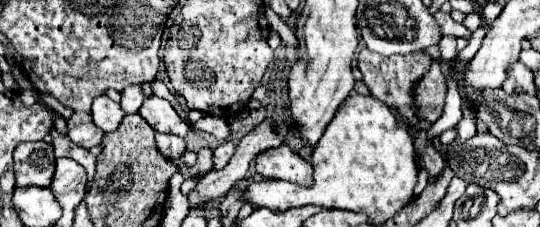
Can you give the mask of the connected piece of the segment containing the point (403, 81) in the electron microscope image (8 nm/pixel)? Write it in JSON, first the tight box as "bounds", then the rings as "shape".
{"bounds":[357,49,431,121],"shape":[[[363,49],[359,55],[357,55],[357,65],[363,73],[363,81],[367,83],[367,87],[371,89],[371,93],[381,99],[385,105],[389,107],[395,107],[405,119],[413,121],[417,119],[415,117],[415,107],[413,107],[413,101],[411,101],[411,89],[413,89],[413,83],[417,79],[421,79],[429,65],[431,65],[431,57],[427,55],[427,51],[415,51],[411,55],[391,55],[391,57],[381,57],[381,55],[373,55],[373,51],[369,49]]]}

